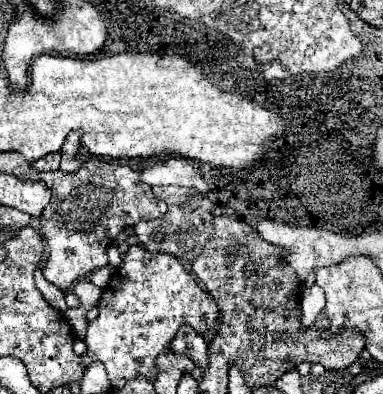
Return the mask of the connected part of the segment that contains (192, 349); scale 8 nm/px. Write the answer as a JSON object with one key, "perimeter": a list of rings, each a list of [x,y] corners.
{"perimeter":[[[180,327],[176,339],[172,341],[172,351],[176,355],[190,357],[202,373],[208,369],[208,343],[192,327]]]}

